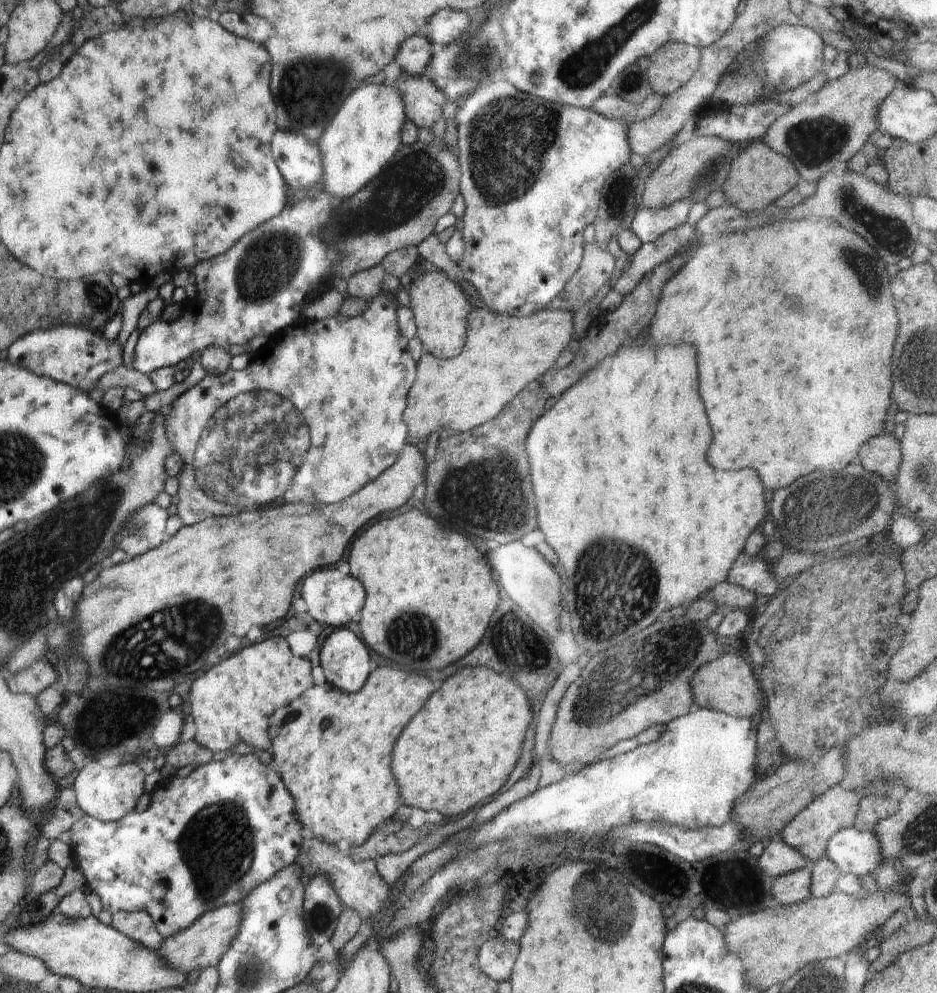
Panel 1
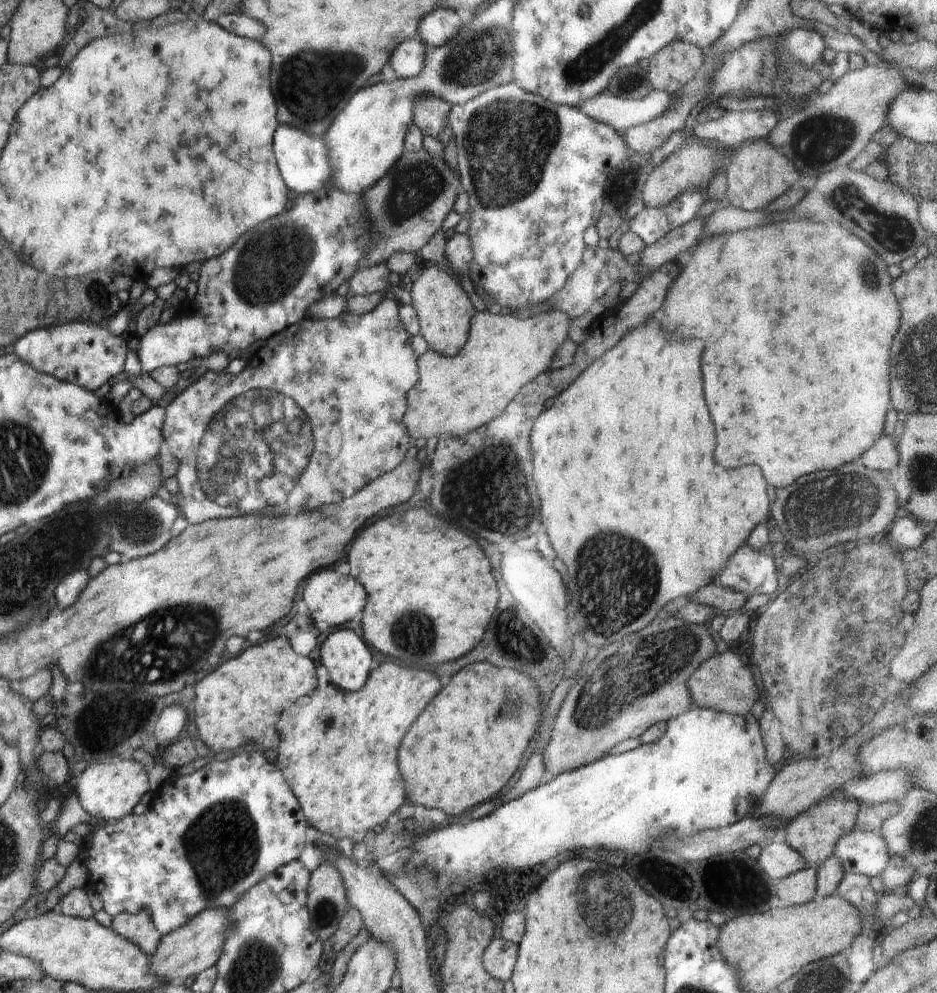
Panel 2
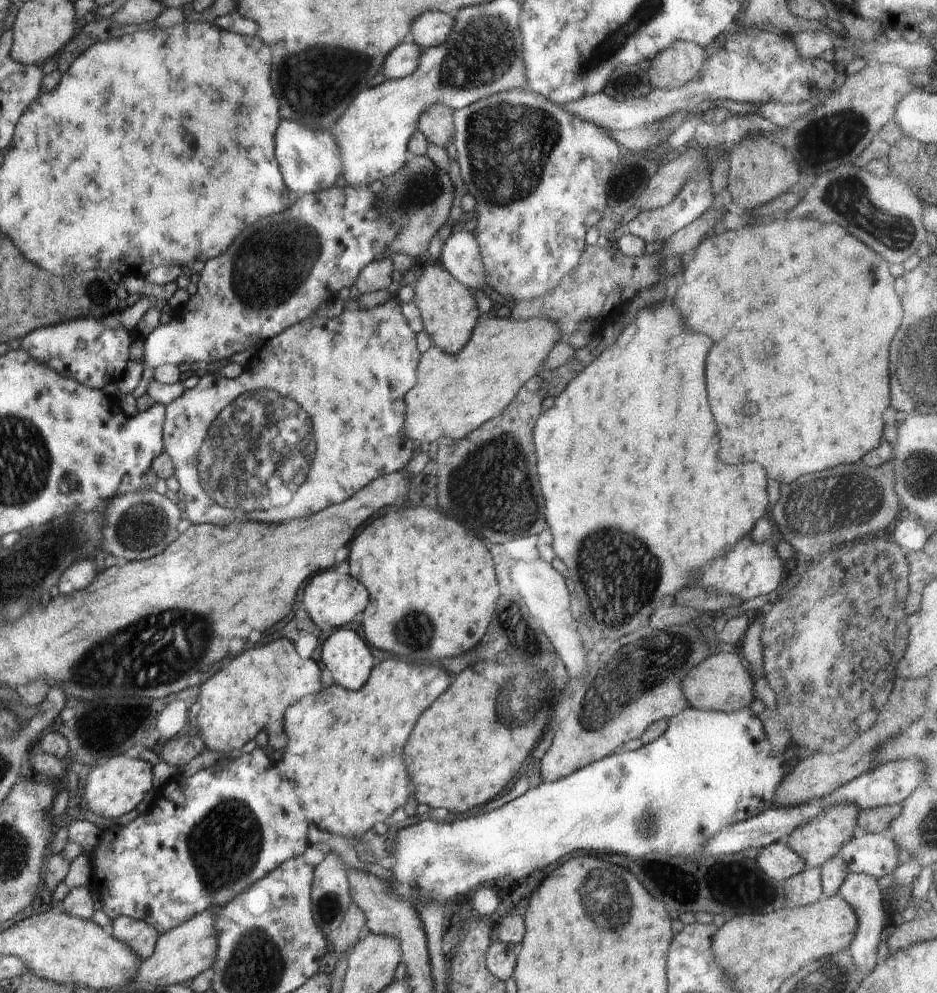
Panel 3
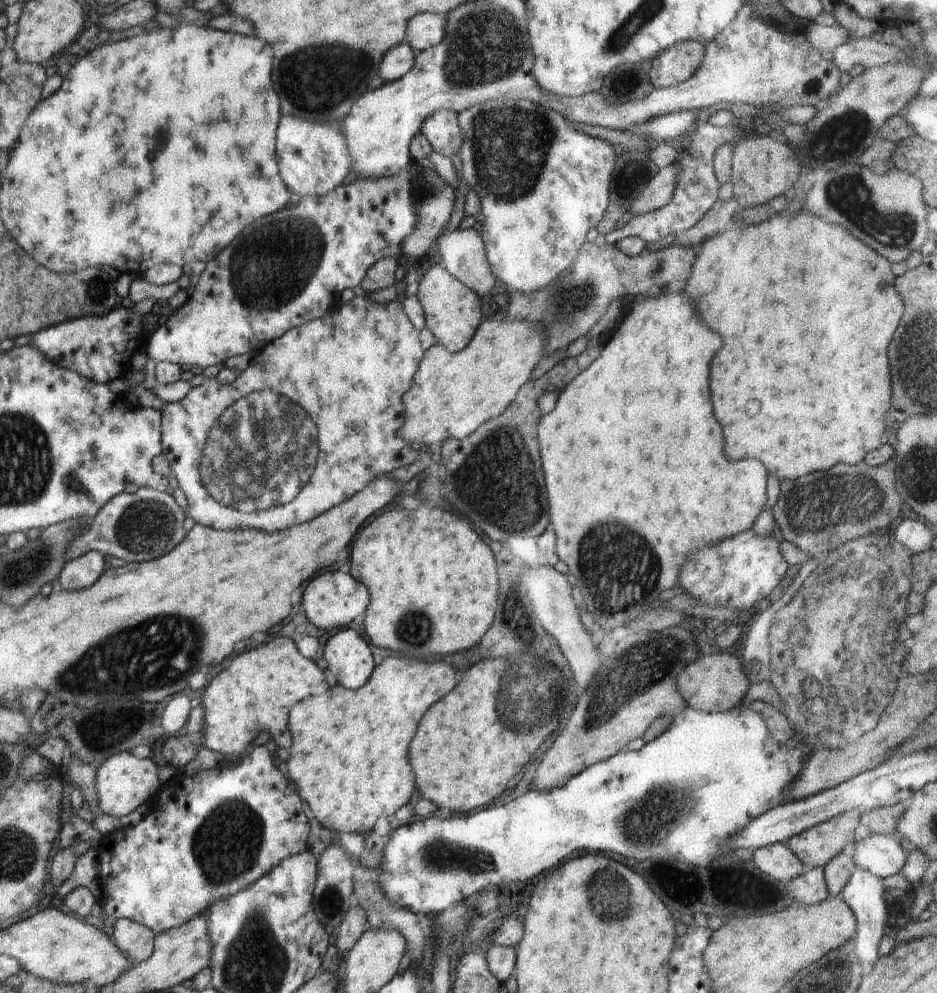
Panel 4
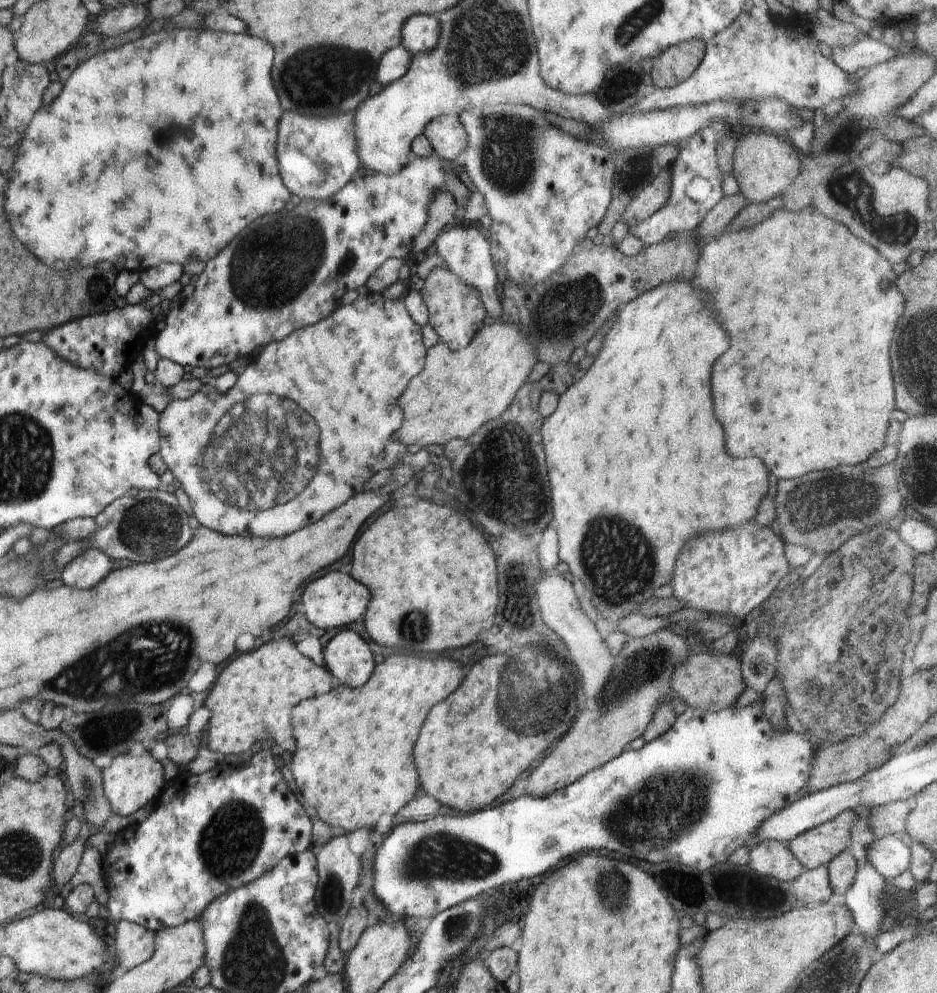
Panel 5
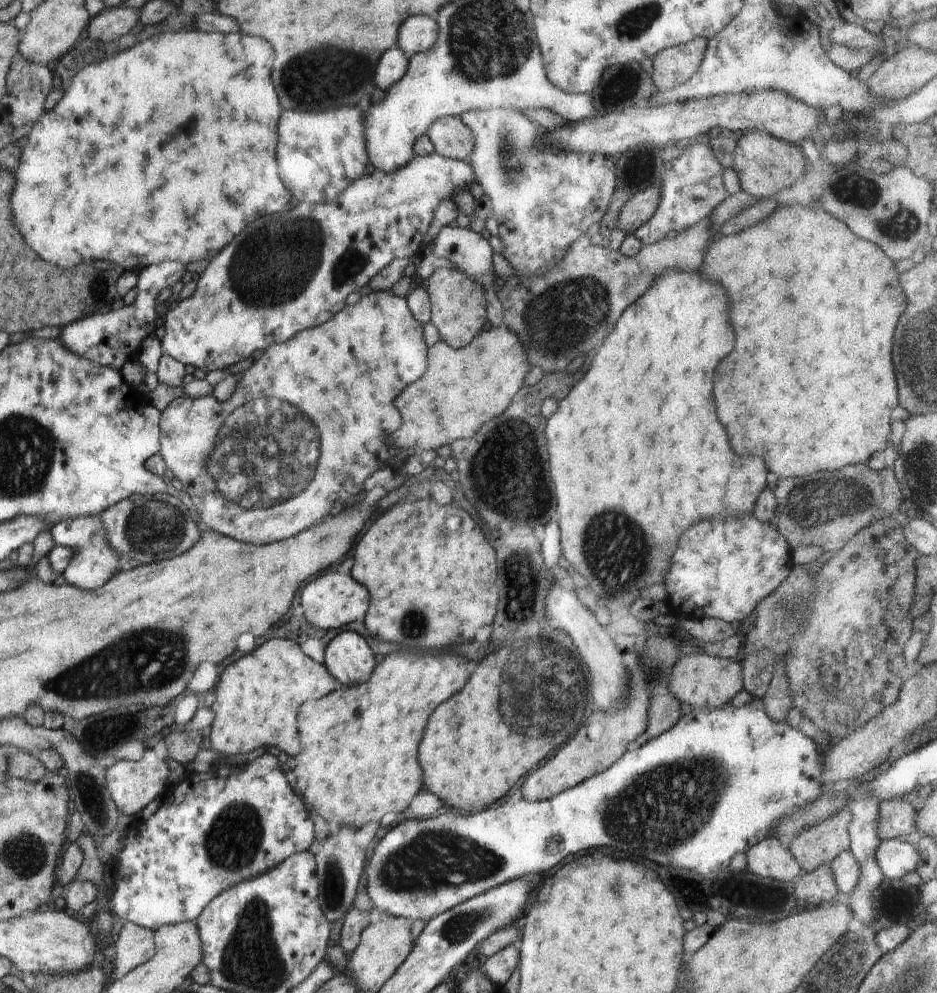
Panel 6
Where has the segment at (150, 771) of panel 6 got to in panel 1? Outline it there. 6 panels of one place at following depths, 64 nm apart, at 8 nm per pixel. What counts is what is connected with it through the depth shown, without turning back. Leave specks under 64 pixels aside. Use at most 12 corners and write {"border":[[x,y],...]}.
{"border":[[87,761],[73,786],[101,822],[132,813],[144,790],[135,761]]}

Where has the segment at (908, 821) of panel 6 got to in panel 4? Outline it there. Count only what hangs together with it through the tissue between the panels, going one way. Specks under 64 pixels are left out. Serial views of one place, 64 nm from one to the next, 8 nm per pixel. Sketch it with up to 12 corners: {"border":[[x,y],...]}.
{"border":[[907,804],[860,813],[862,836],[896,835]]}

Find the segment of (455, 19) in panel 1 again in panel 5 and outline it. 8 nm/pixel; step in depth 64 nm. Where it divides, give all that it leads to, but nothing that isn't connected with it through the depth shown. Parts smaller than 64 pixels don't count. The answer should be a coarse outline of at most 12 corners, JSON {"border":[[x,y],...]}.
{"border":[[412,16],[402,28],[411,57],[434,50],[440,40],[436,16]]}

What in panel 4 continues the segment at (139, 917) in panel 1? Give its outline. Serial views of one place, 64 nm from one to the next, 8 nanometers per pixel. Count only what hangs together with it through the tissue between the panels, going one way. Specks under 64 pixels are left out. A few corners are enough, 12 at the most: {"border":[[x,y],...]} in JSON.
{"border":[[121,918],[116,946],[133,965],[154,953],[155,931]]}

